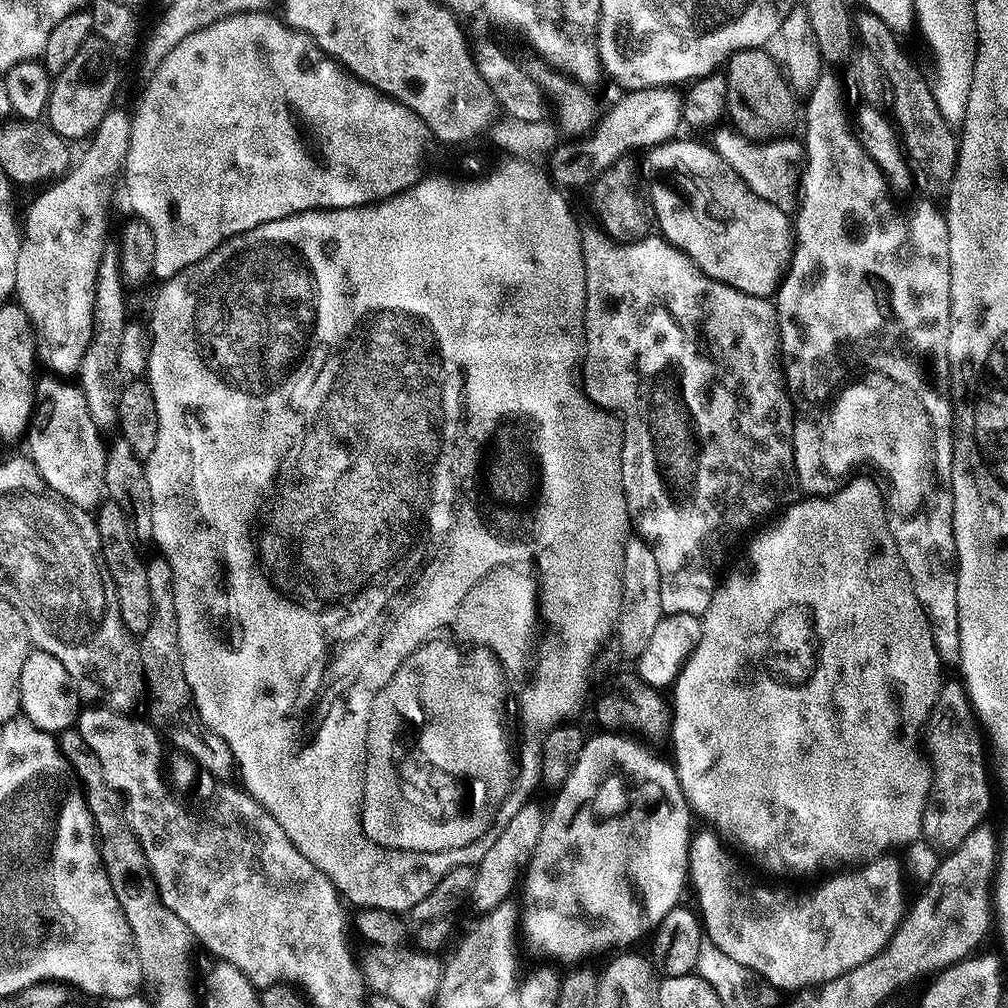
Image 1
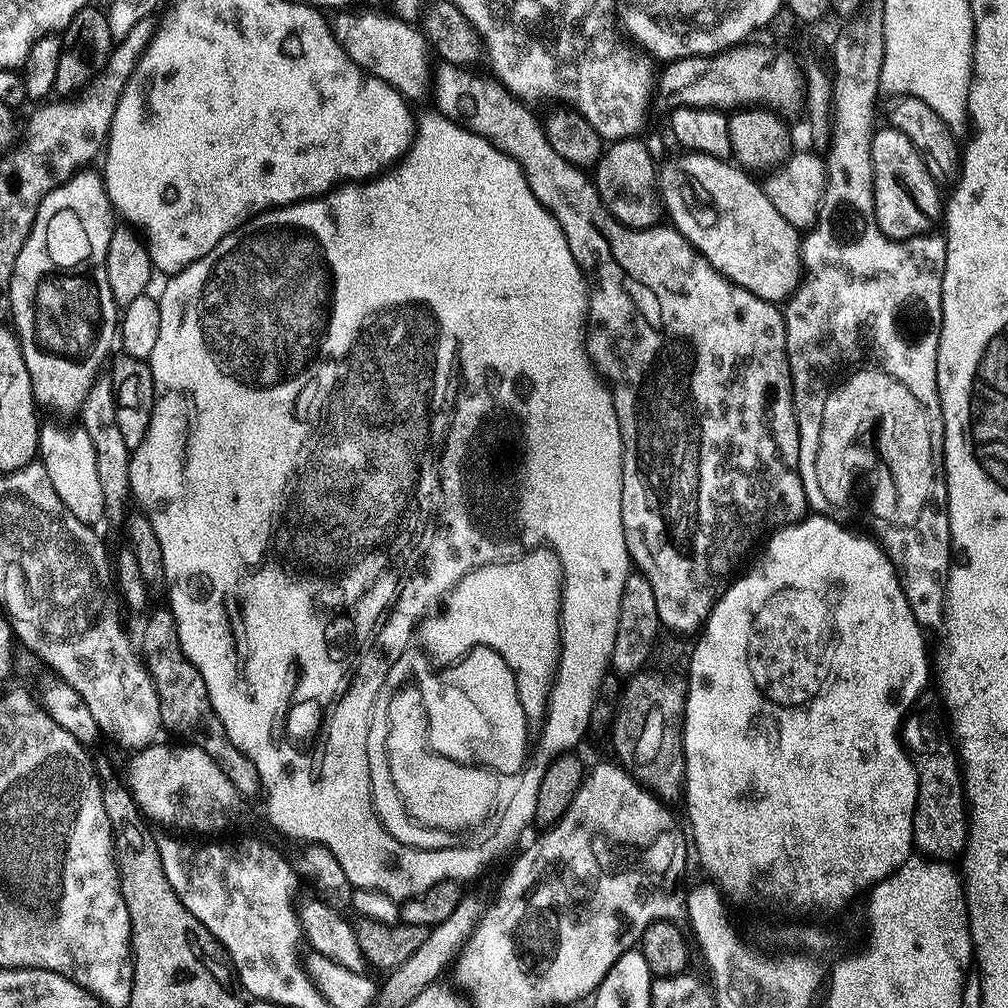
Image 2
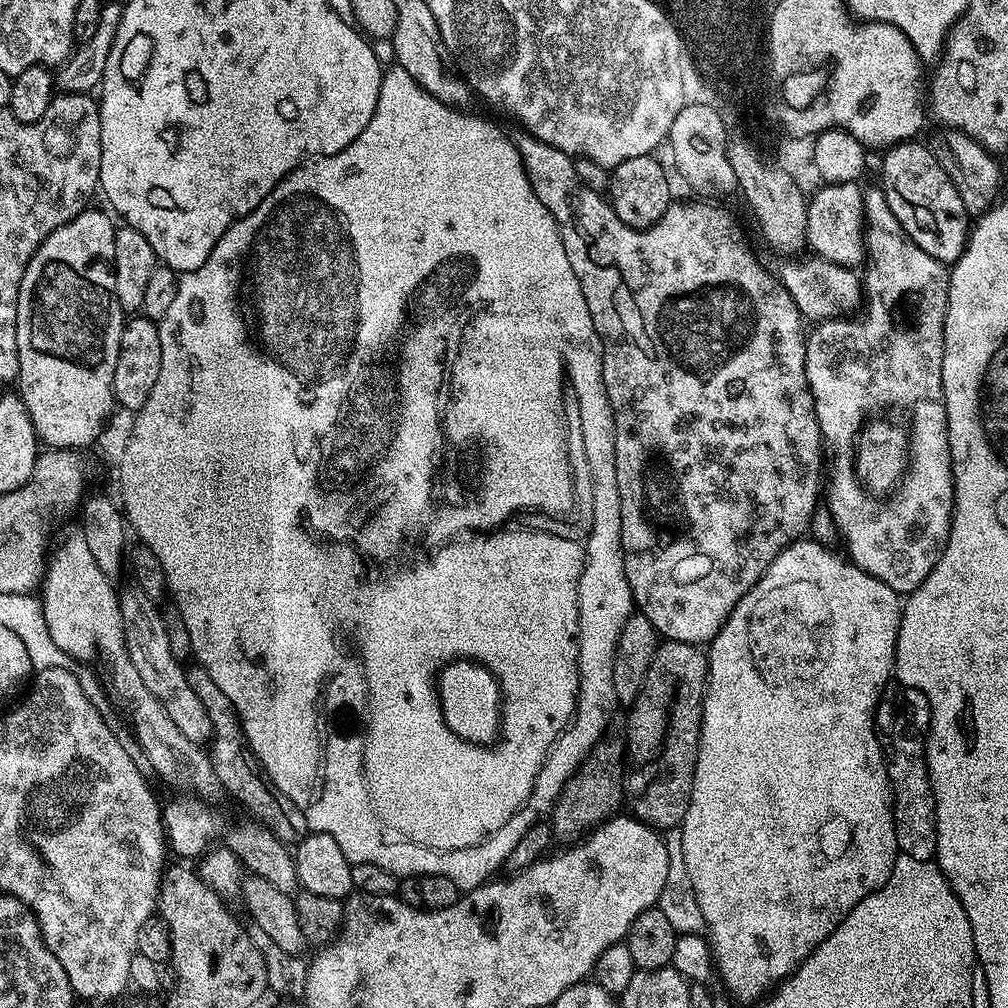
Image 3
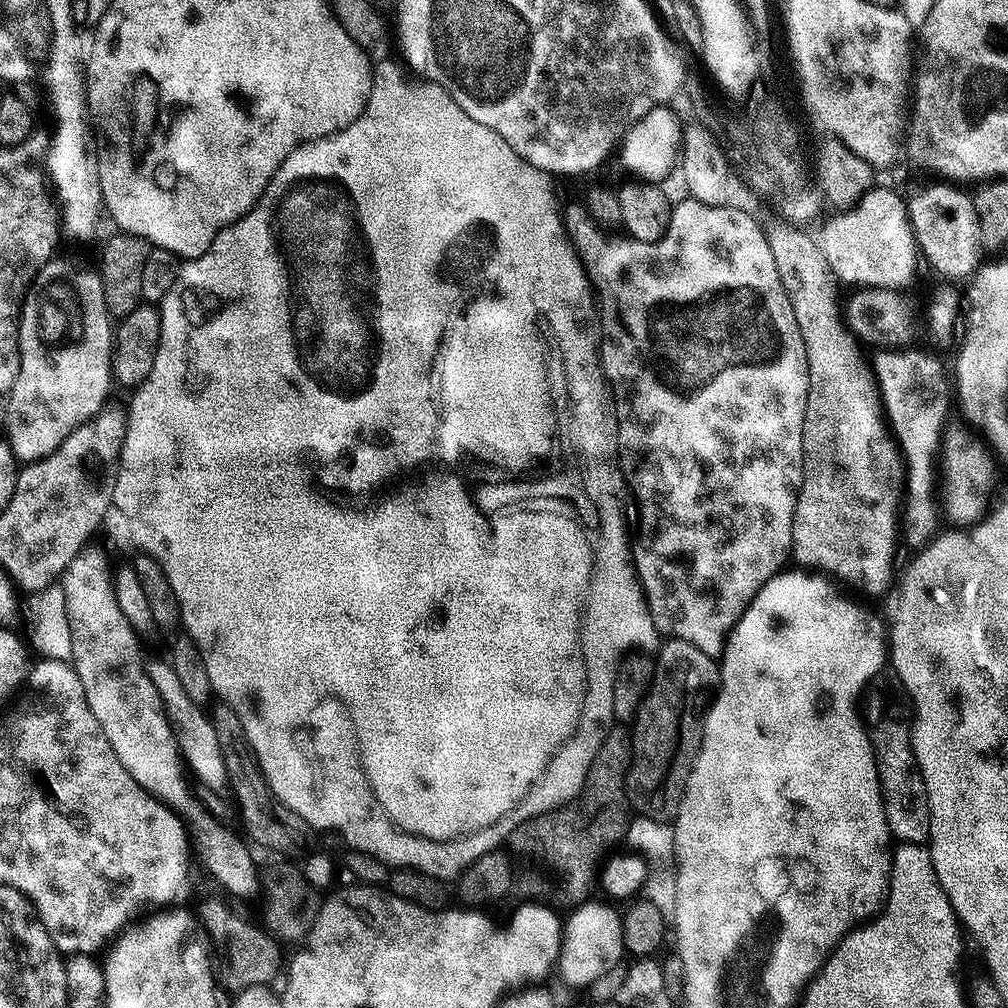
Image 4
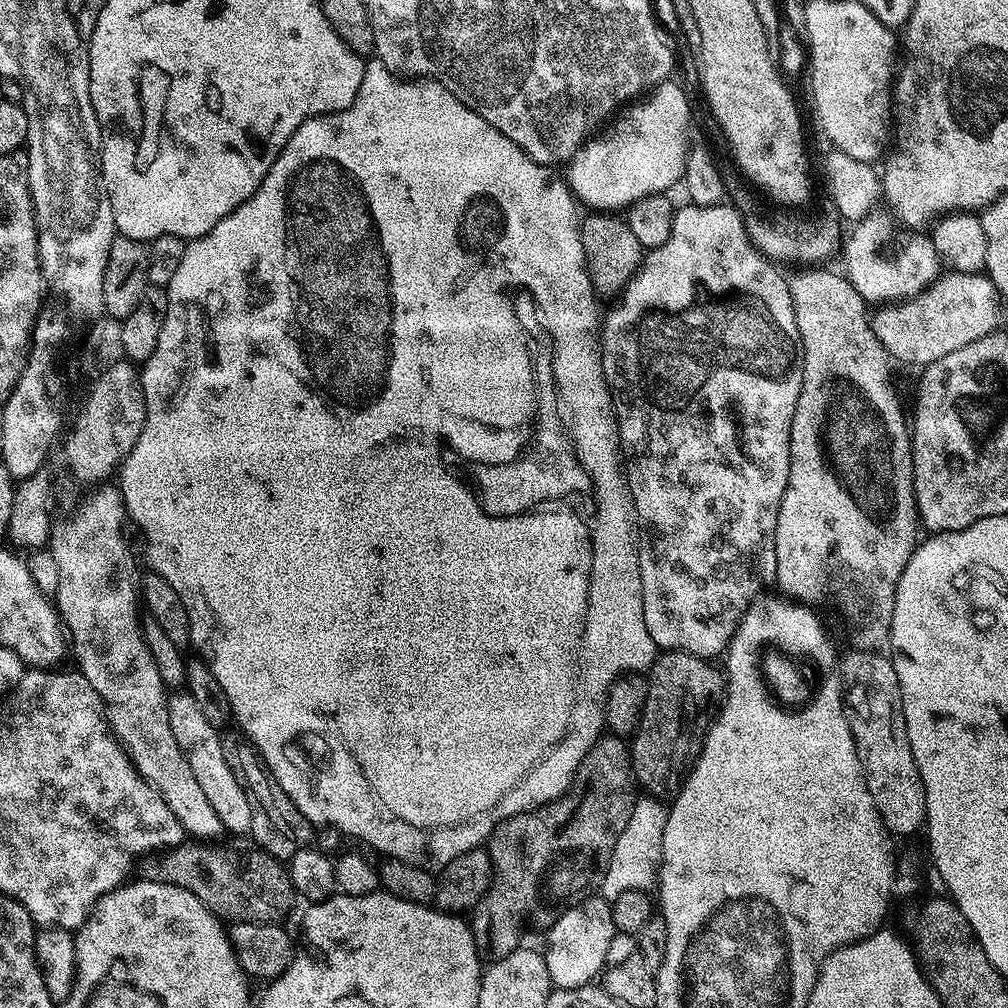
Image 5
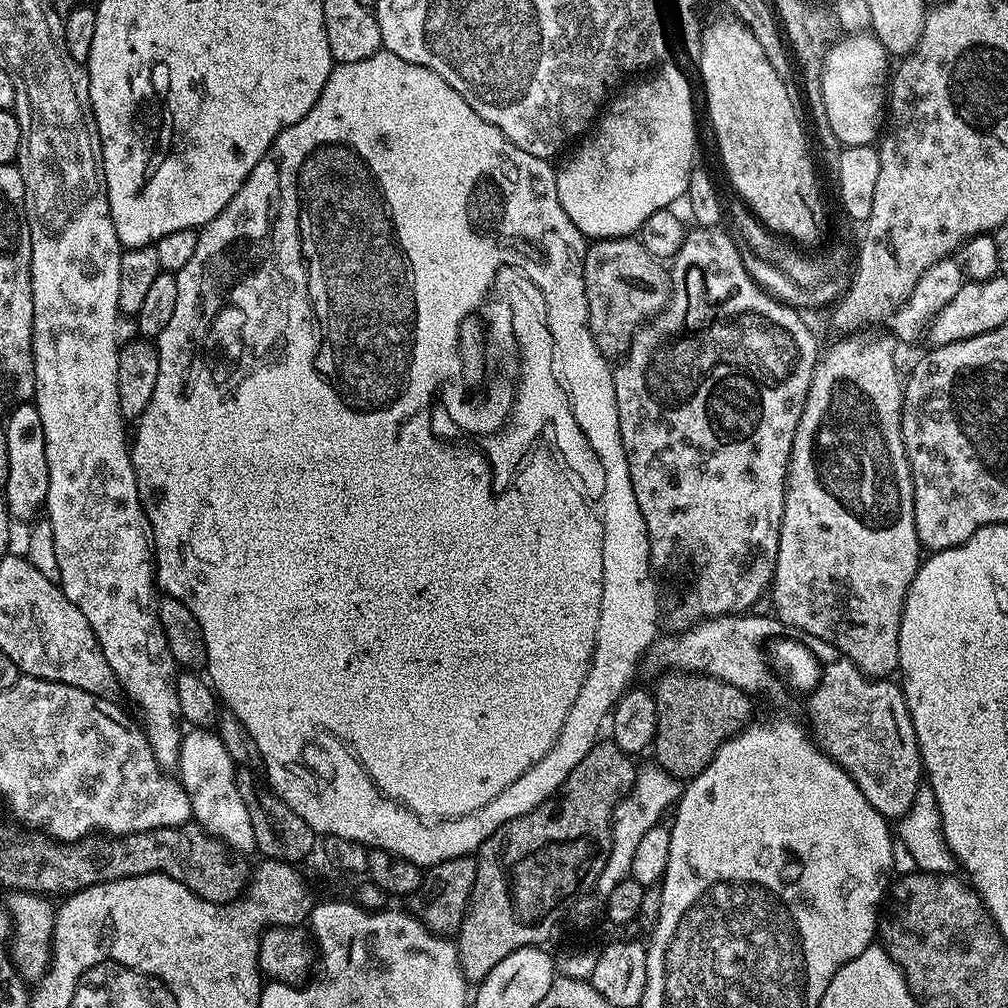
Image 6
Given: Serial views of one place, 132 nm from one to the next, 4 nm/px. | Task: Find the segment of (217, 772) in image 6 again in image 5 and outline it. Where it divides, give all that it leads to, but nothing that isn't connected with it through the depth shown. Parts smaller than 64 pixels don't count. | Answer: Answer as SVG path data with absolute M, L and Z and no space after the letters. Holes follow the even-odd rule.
M176 690L169 695L168 717L170 730L174 730L174 742L178 742L182 754L190 762L190 770L194 770L194 778L198 778L198 786L202 786L210 806L214 806L214 814L218 814L224 832L251 833L252 815L248 795L244 792L242 781L234 778L234 770L226 766L226 758L222 755L222 736L217 725L206 722L198 702L194 702L194 698L187 690Z

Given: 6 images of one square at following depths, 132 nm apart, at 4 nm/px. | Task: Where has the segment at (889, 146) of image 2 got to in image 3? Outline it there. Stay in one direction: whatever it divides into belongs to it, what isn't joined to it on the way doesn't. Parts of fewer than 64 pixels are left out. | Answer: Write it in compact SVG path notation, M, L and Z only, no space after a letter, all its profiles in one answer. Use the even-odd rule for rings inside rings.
M927 143L893 144L883 156L878 184L884 189L894 218L898 218L902 230L906 230L908 237L922 246L930 258L946 266L955 264L968 245L970 217L966 206L962 206L962 198L958 198L958 190L954 190L954 182L950 182L946 170L938 166L938 158L930 154Z

